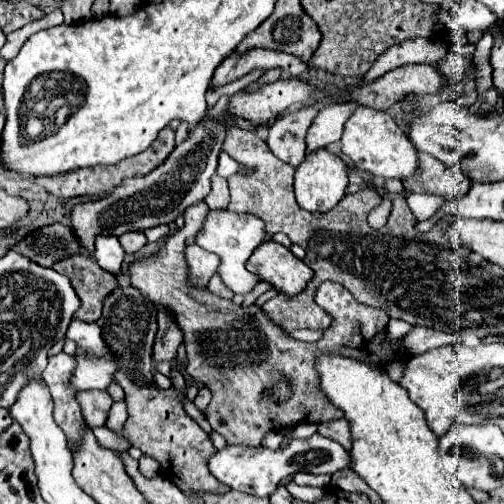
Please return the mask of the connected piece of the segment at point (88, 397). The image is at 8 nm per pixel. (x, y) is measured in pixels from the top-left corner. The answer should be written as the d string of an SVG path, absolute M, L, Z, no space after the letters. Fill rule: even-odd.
M97 390L79 392L77 402L79 402L81 414L83 414L85 422L89 424L89 428L105 426L107 412L109 412L109 408L113 404L113 400L111 400L111 396L107 392L97 392Z

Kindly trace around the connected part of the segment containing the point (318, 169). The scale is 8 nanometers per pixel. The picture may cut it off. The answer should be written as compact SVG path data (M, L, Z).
M325 148L309 154L295 170L295 198L307 212L329 212L343 196L347 188L347 166L339 156L329 154Z

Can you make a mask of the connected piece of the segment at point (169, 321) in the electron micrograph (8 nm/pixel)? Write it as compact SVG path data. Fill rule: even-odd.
M159 310L159 330L153 344L153 364L159 362L173 362L177 358L177 348L181 342L181 330L173 322L173 318L167 316L167 312Z

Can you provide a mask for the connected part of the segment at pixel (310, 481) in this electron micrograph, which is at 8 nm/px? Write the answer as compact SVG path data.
M297 472L293 476L295 484L307 484L307 486L327 486L329 480L331 480L329 476L315 476L315 474L309 474L309 472Z

